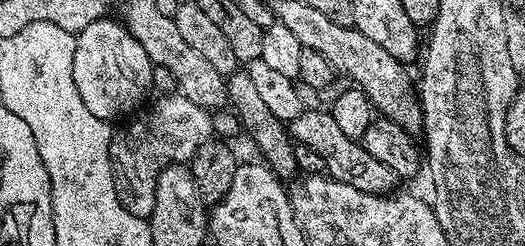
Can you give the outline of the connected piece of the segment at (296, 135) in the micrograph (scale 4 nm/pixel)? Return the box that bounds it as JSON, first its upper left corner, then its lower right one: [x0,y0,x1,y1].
[288,109,400,195]

